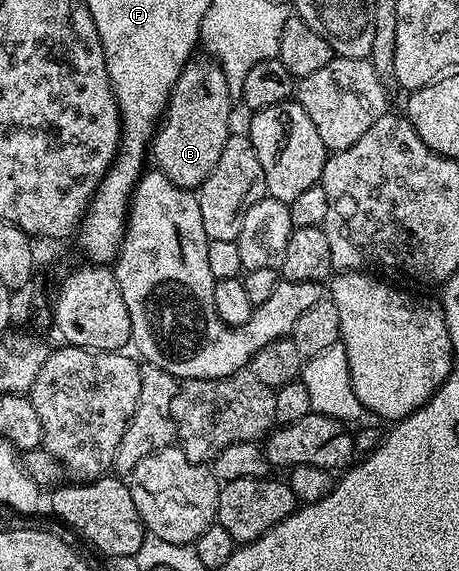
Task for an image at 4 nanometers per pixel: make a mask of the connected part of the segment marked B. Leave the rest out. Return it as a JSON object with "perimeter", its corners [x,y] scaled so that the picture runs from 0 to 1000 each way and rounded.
{"perimeter":[[[464,102],[449,105],[416,103],[412,114],[392,130],[383,151],[370,161],[370,175],[353,198],[351,212],[338,229],[331,247],[331,280],[338,280],[342,299],[355,301],[383,326],[427,333],[462,305],[471,284],[479,284],[479,270],[488,263],[488,249],[505,236],[501,224],[501,166],[505,156],[484,117]]]}

